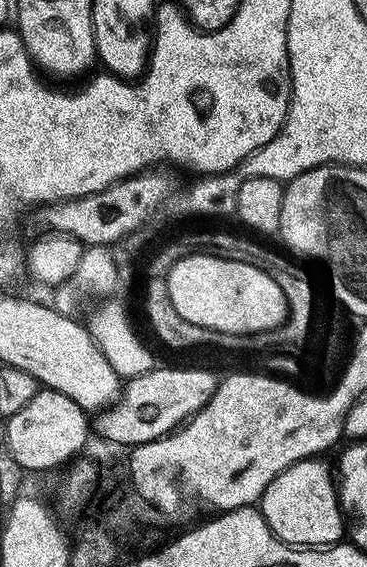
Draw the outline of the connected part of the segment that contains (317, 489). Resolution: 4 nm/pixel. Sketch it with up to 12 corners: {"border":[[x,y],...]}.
{"border":[[320,457],[290,465],[258,510],[293,547],[346,535],[334,471]]}

